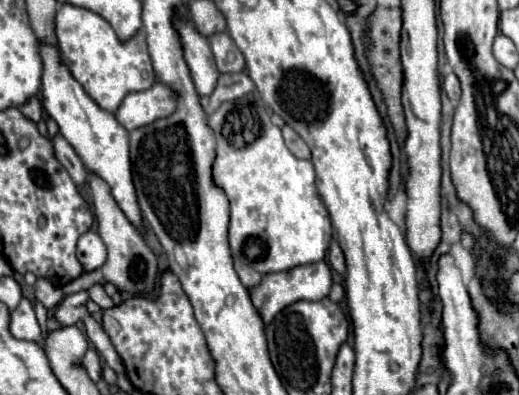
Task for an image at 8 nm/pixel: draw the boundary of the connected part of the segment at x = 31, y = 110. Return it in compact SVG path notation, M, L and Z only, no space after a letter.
M36 97L28 99L28 101L20 107L20 111L22 111L28 119L32 119L34 123L38 123L38 121L42 119L42 105L40 105L40 101L38 101Z

